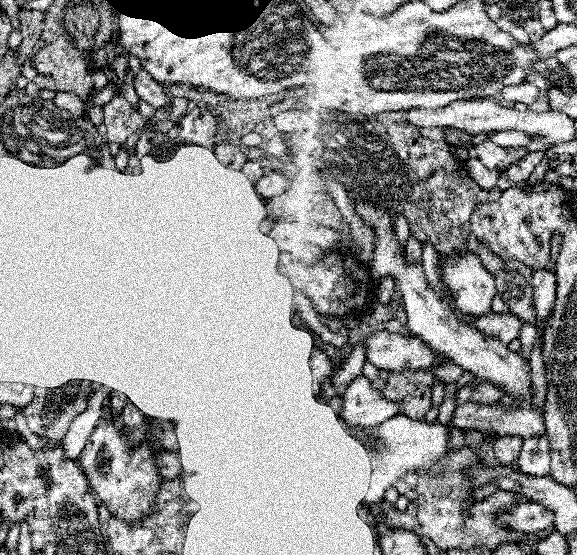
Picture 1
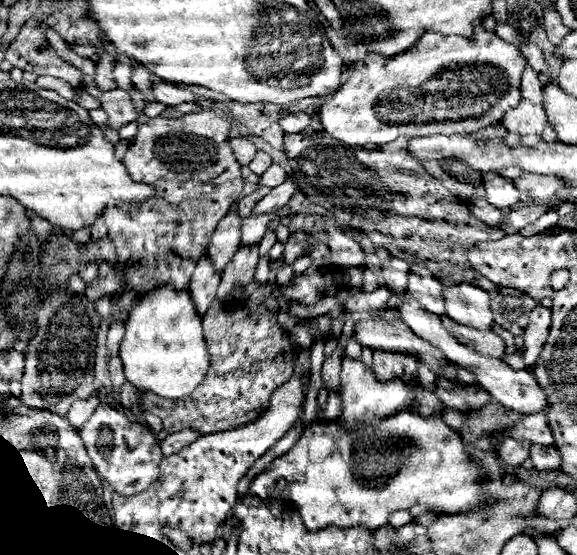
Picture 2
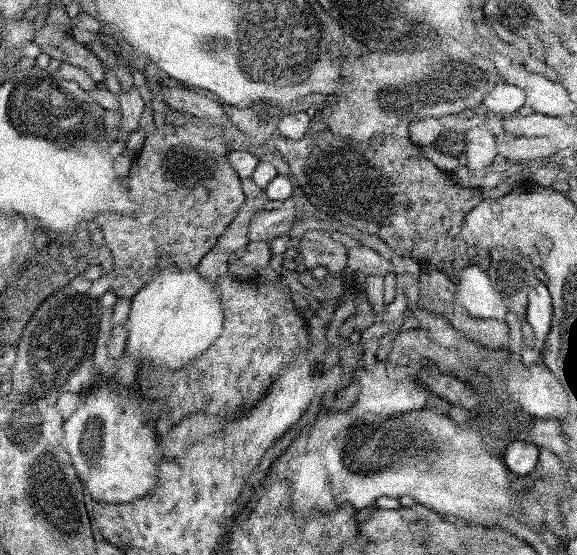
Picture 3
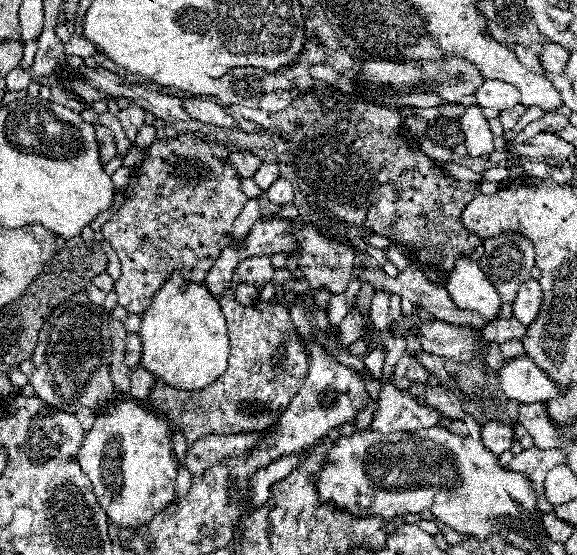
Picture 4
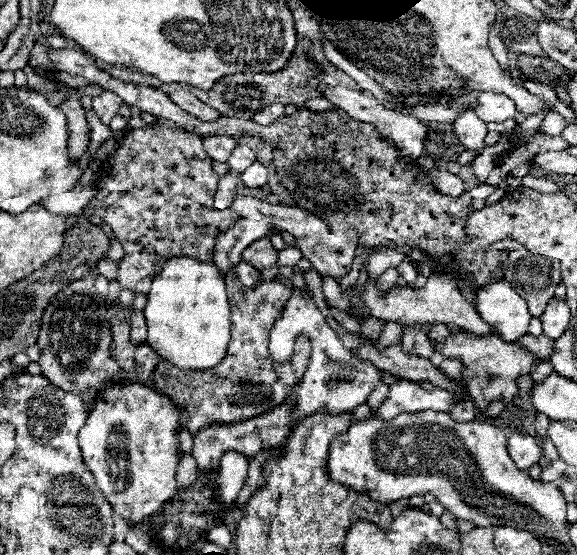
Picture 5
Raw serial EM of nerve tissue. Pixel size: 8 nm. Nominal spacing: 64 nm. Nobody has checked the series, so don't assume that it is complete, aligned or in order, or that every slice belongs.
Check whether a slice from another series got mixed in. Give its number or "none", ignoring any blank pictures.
none

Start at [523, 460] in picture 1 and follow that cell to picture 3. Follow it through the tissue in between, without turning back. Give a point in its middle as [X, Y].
[548, 461]

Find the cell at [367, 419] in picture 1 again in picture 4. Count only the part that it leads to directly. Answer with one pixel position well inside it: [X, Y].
[397, 412]

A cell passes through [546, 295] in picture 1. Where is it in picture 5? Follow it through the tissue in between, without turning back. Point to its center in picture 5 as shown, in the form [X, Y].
[556, 318]

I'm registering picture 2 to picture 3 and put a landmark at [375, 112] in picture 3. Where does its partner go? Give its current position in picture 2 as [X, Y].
[373, 120]

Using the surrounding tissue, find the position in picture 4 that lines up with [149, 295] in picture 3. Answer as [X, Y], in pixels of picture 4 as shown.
[157, 316]

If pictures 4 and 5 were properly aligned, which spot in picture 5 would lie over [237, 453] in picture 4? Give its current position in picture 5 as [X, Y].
[240, 439]

